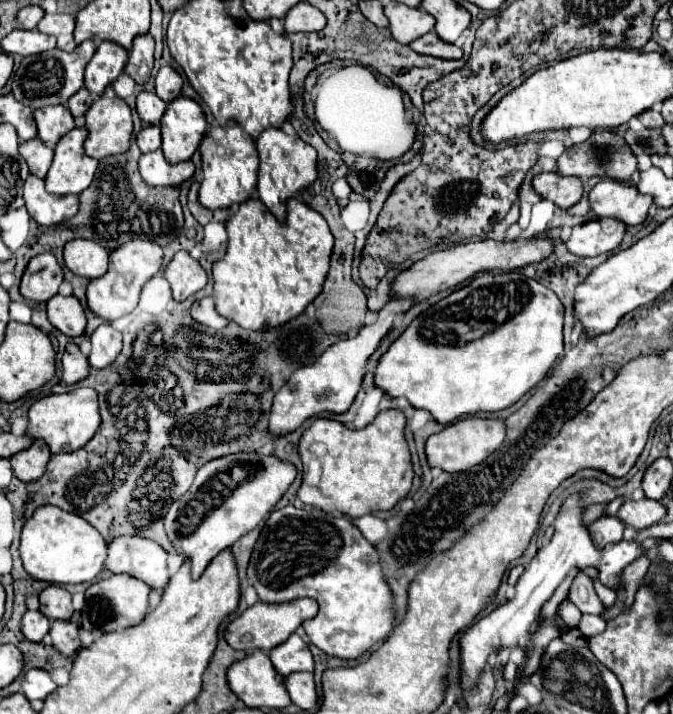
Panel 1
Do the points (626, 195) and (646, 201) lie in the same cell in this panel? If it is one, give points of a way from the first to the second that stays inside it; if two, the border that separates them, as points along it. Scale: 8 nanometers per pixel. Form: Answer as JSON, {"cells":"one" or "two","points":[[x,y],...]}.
{"cells":"one","points":[[626,211]]}

